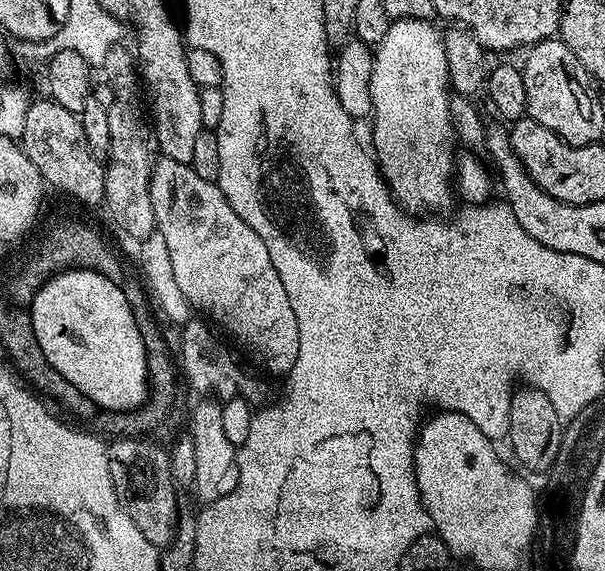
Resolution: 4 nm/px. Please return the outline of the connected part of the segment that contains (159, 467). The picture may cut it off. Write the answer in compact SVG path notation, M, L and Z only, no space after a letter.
M115 439L108 444L109 468L117 494L123 500L125 512L139 525L139 533L159 549L169 546L173 534L177 532L179 506L177 507L178 488L169 473L169 451L156 447L153 441L139 439Z

